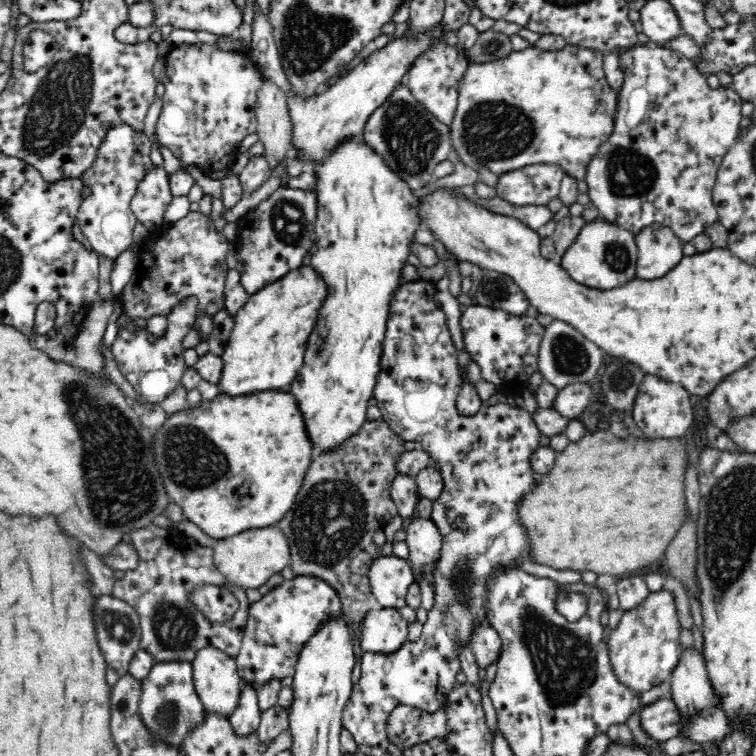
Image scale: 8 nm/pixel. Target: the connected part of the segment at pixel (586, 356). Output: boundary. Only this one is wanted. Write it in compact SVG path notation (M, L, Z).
M554 320L545 327L545 336L538 356L539 372L545 382L562 389L570 384L592 381L597 376L603 356L604 351L584 337L577 328L564 320Z

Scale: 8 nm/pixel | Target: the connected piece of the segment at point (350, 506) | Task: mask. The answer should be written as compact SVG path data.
M383 418L365 419L358 432L346 438L340 446L332 450L316 453L306 473L304 484L298 492L296 506L284 515L277 526L284 531L289 540L291 558L289 566L299 575L313 576L330 585L336 592L341 604L341 614L350 622L356 638L362 636L362 622L369 610L380 609L374 597L368 576L372 560L379 556L378 546L372 544L372 535L384 527L397 515L396 503L391 497L391 484L398 476L398 460L406 455L404 441Z

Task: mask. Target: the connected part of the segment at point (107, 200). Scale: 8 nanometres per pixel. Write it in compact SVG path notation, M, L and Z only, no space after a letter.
M126 124L116 126L106 134L106 141L100 144L93 168L80 176L86 185L90 185L91 194L80 204L76 224L93 250L108 260L116 260L133 243L134 226L139 220L132 211L131 200L140 179L152 166L150 151L148 136L134 132Z

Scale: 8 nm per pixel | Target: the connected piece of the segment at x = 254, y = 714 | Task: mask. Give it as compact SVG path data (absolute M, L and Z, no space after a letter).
M245 682L241 683L241 688L242 694L238 708L234 710L232 716L228 717L233 735L236 738L246 738L246 736L254 734L261 721L257 691L247 686Z

